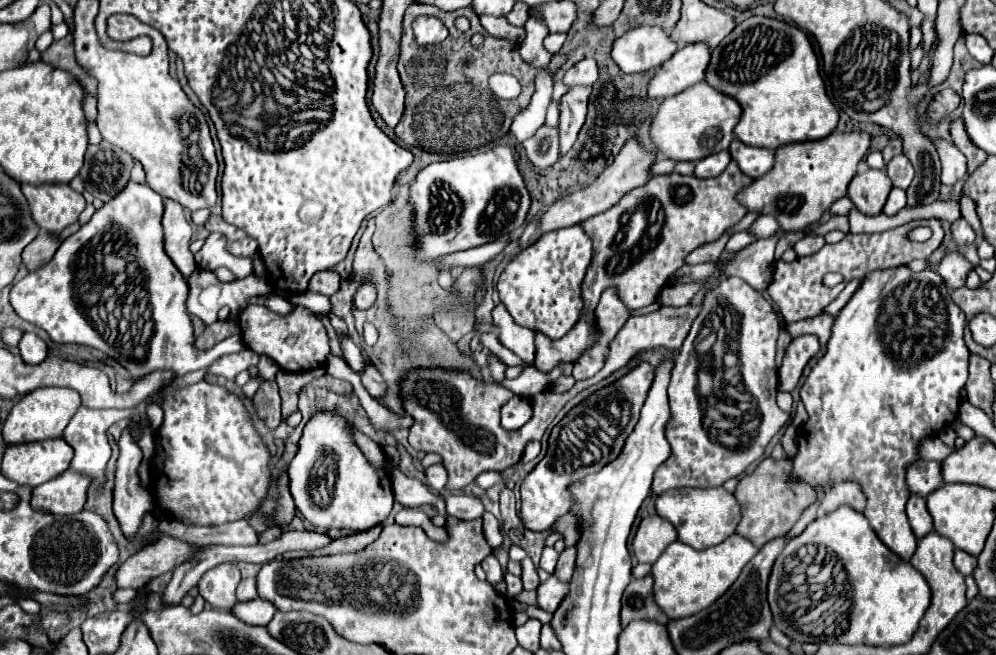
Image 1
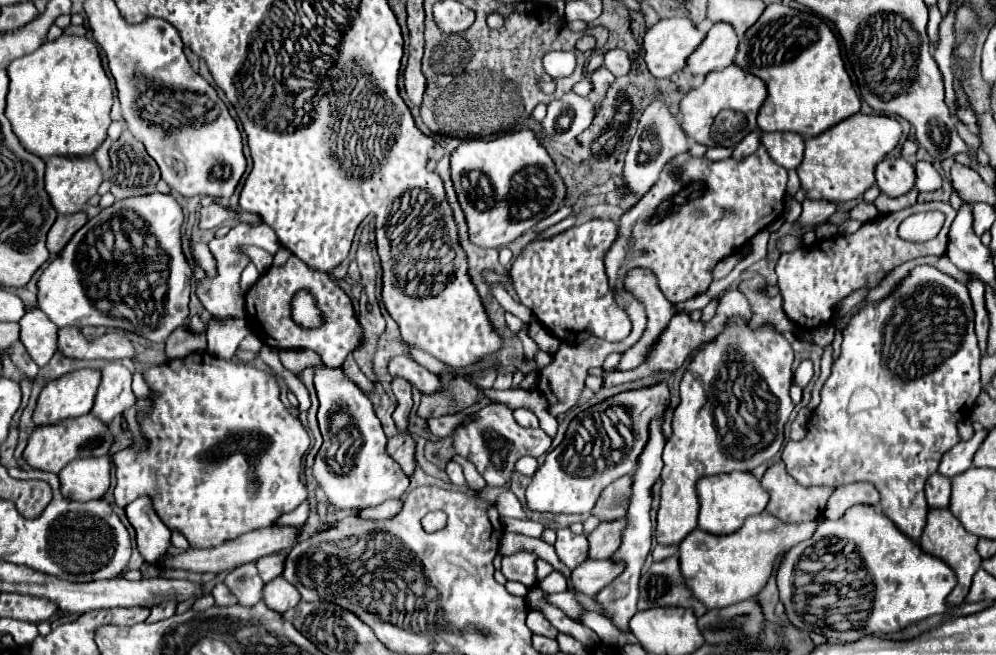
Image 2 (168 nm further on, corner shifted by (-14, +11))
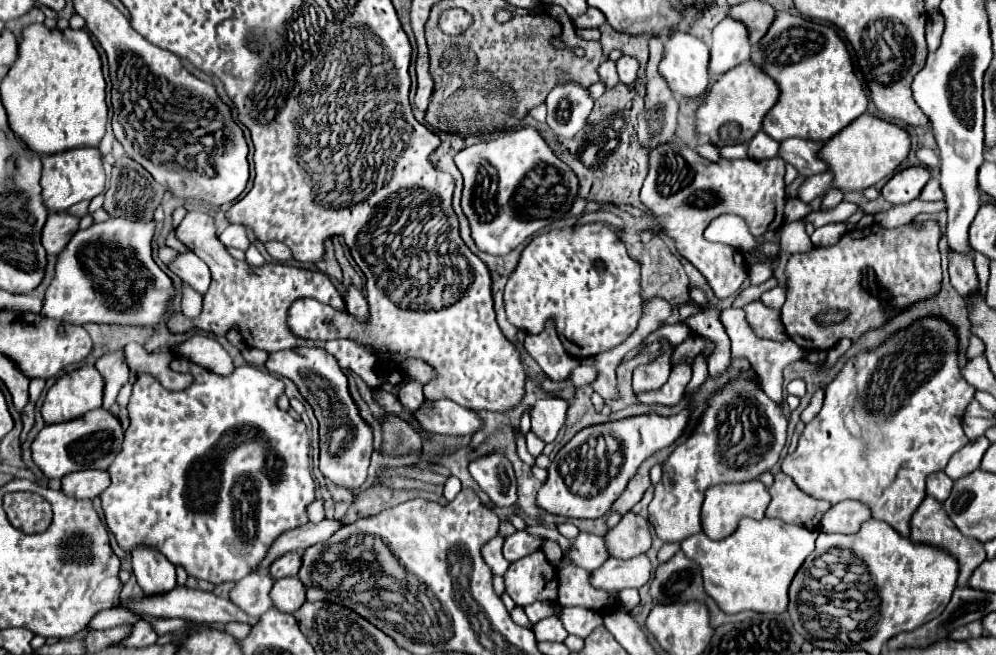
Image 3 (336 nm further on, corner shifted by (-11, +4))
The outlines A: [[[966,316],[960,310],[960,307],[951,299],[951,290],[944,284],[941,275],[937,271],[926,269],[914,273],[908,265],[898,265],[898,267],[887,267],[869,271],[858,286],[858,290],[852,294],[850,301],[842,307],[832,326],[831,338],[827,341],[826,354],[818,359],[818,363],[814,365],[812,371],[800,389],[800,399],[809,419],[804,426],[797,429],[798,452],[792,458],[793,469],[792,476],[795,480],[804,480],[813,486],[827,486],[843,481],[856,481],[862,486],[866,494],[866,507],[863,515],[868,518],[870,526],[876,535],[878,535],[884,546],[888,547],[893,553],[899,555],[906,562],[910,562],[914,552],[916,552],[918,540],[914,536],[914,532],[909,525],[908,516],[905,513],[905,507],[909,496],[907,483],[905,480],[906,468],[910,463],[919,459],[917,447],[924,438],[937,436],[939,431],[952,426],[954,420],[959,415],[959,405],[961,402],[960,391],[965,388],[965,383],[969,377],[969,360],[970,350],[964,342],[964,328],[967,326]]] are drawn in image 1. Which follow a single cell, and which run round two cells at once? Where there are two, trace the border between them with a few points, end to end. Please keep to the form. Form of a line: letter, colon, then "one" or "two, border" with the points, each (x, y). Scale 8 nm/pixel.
A: one

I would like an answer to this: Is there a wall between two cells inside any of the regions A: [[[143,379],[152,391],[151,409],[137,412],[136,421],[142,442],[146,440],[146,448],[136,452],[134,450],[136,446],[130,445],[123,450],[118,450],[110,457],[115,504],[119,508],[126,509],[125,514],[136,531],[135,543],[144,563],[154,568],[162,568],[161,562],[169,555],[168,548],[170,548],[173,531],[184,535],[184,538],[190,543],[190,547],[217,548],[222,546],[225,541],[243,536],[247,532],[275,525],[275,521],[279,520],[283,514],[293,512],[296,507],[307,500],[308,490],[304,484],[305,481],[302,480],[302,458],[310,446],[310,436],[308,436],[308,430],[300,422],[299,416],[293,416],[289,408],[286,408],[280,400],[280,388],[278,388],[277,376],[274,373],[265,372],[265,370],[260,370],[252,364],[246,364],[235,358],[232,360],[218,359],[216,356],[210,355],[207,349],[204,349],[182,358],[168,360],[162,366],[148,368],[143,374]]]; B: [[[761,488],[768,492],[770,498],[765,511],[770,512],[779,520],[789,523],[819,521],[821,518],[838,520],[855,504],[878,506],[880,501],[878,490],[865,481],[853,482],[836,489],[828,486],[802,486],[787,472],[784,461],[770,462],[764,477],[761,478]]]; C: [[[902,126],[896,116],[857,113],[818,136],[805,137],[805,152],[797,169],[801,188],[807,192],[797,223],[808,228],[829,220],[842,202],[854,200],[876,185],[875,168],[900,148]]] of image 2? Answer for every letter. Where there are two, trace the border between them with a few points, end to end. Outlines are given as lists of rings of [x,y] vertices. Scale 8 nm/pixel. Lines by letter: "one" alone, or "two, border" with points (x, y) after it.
A: two, border (125, 508), (139, 495), (145, 495), (151, 501), (153, 511), (157, 517), (172, 531)
B: two, border (833, 489), (825, 503), (822, 517)
C: two, border (807, 198), (829, 199), (839, 204)

